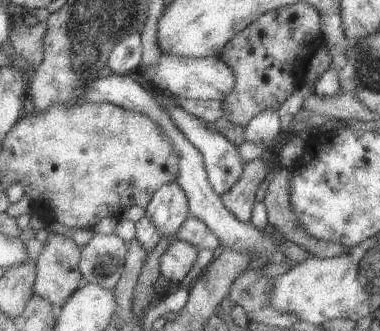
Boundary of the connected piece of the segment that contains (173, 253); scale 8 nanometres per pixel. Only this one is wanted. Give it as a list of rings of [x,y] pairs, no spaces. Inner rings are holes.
[[[174,239],[159,257],[159,274],[166,278],[168,282],[180,284],[182,279],[190,272],[196,256],[196,248]]]

